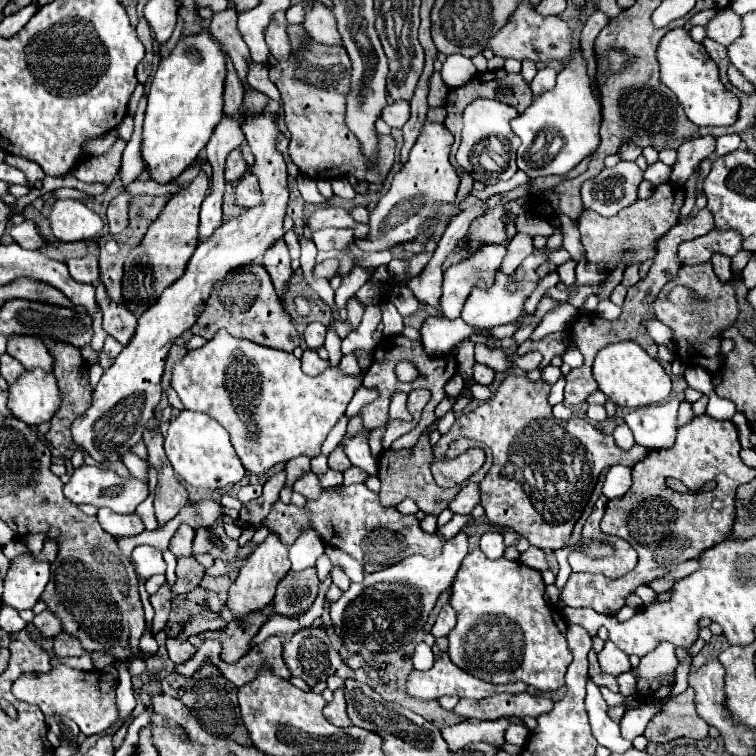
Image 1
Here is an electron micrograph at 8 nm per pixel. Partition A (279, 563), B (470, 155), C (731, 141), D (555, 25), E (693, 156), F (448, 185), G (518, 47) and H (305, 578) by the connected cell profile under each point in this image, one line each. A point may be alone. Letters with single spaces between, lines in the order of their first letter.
A
B
C
D G
E
F
H

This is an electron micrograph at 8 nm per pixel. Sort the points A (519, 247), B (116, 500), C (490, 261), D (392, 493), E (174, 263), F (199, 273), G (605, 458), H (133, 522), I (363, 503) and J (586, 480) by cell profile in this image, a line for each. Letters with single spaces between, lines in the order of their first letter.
A
B
C
D
E
F
G J
H
I

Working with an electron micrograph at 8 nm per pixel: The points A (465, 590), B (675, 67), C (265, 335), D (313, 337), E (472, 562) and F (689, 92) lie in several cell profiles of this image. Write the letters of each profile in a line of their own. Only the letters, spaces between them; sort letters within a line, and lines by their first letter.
A E
B F
C
D

